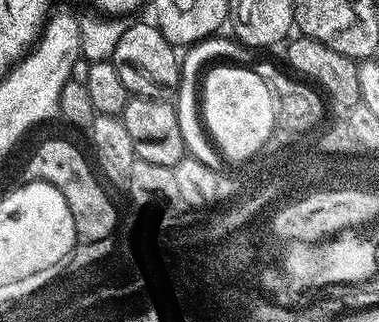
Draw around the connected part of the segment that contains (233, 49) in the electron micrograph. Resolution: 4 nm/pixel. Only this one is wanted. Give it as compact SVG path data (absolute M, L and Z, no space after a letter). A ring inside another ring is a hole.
M216 35L202 39L200 42L194 43L192 47L188 48L182 54L180 85L177 87L174 102L176 117L178 118L179 129L182 132L186 154L215 172L220 172L224 168L225 158L224 155L217 150L208 136L200 114L199 80L202 71L216 61L227 60L231 63L247 65L250 64L255 57L254 50L250 49L250 47L240 44L240 42L236 41L233 37L226 36L227 38L225 38L223 36L224 35Z

